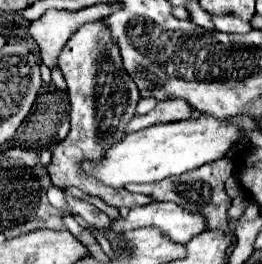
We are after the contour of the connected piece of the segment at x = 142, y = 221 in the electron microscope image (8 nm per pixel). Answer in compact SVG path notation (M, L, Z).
M150 203L144 207L130 209L128 217L118 217L112 223L112 231L124 233L140 227L158 227L172 241L186 245L192 237L204 233L208 229L208 221L200 217L200 213L188 213L188 209L180 209L176 203Z

